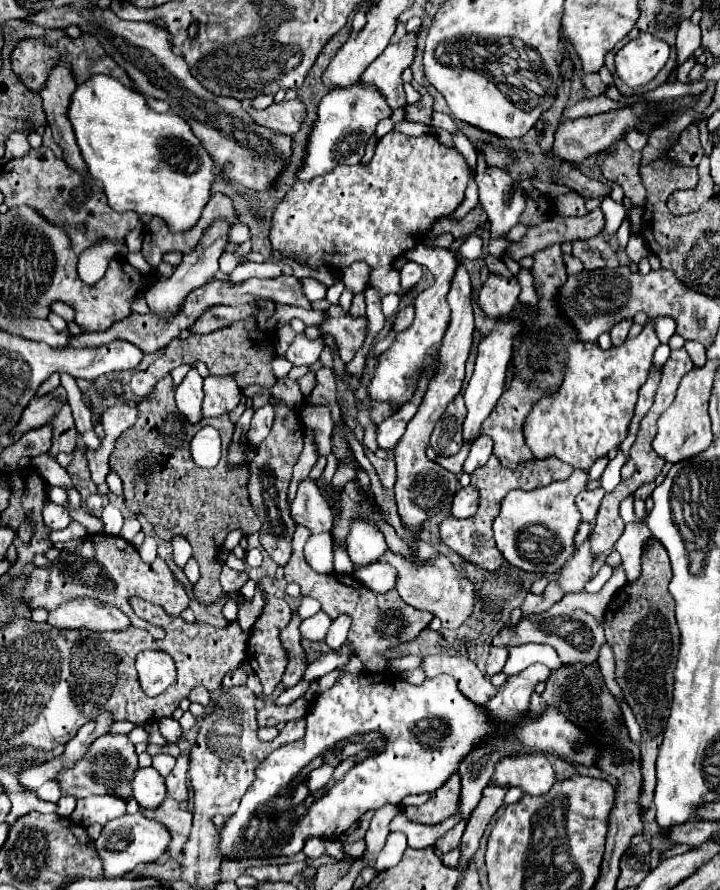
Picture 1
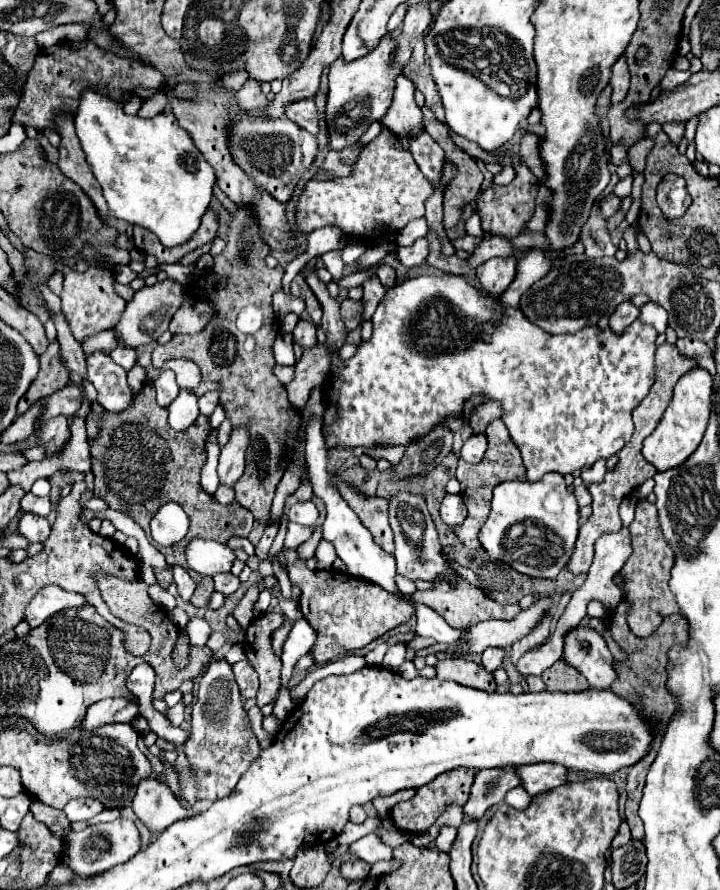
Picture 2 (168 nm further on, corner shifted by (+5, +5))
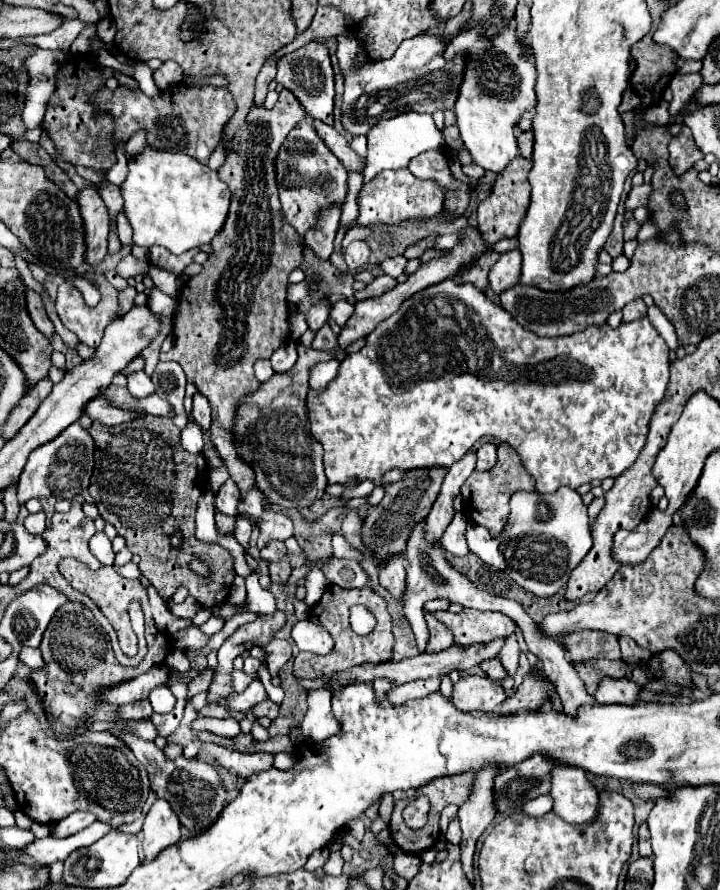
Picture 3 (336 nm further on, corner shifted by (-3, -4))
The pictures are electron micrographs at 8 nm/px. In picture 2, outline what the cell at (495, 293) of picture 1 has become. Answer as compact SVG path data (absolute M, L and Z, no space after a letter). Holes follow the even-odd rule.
M514 256L492 258L492 260L488 260L476 268L476 276L480 280L482 290L488 296L498 298L516 278L516 260L514 260Z

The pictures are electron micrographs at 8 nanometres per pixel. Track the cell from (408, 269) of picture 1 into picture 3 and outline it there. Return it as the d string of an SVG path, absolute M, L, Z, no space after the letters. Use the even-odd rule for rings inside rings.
M380 275L380 277L372 279L372 283L368 283L362 291L356 291L354 297L356 297L356 301L364 301L364 299L370 299L370 297L380 297L386 291L390 291L394 285L396 285L396 279L394 277Z

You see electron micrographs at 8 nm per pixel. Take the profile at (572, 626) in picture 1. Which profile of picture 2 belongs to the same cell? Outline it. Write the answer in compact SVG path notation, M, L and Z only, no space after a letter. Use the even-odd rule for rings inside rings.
M586 616L580 626L572 628L568 636L564 636L564 660L580 670L592 688L604 690L616 678L612 668L614 658L604 644L604 638L594 630L588 628L590 618Z

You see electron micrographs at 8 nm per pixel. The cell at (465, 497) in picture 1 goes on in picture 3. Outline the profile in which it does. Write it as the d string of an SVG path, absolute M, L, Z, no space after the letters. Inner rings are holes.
M456 513L440 541L440 545L446 553L452 553L456 557L464 557L468 553L468 545L466 545L466 537L464 537L466 525L468 525L468 519L464 517L464 513Z

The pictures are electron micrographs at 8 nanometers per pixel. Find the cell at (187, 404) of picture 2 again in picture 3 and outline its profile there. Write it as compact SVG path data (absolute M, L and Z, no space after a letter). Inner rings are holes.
M188 423L186 429L182 431L182 447L188 453L202 453L204 439L202 439L202 429L198 423Z

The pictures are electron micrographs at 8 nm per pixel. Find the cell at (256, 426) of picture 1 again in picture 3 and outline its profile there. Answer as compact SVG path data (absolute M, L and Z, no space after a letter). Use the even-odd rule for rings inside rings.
M226 481L216 495L216 511L224 515L236 515L236 505L238 505L238 487L234 481Z

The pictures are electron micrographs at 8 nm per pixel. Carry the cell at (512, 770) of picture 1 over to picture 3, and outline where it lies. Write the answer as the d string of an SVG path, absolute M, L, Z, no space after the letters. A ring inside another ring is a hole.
M556 767L552 771L554 811L566 823L594 821L598 813L598 791L586 779L586 773L576 767Z

